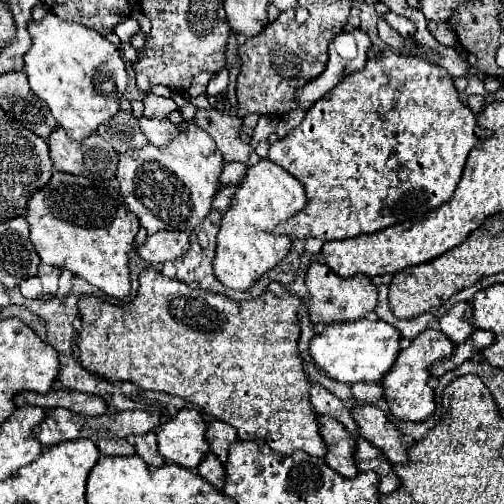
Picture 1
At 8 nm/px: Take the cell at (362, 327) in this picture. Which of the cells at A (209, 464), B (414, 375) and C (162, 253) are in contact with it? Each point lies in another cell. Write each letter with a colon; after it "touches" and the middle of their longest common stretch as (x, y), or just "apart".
A: apart
B: touches (391, 367)
C: apart

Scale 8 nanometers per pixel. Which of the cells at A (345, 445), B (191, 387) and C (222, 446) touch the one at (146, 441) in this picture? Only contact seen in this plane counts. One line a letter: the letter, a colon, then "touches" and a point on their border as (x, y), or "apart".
A: apart
B: apart
C: apart

